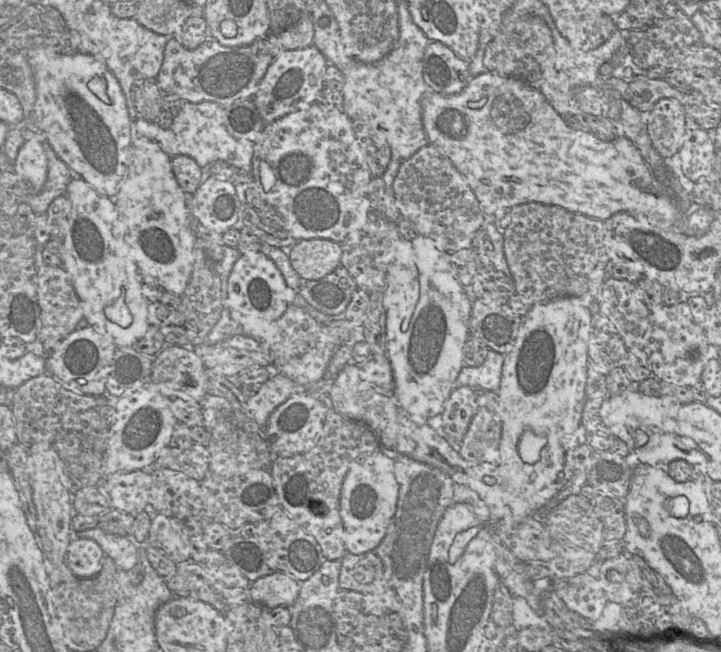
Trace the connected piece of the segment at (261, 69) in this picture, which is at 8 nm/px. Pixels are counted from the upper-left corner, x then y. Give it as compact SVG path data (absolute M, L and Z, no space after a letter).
M269 32L254 43L241 47L223 46L208 36L195 49L187 49L171 37L166 43L164 60L155 82L162 93L177 94L186 102L212 101L228 107L236 100L253 97L270 64L285 50L278 35Z

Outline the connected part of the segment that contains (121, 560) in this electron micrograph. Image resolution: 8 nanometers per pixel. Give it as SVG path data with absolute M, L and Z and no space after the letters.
M98 526L74 533L74 537L90 538L96 541L104 554L115 562L119 570L129 571L138 563L138 549L143 548L125 536L110 534Z

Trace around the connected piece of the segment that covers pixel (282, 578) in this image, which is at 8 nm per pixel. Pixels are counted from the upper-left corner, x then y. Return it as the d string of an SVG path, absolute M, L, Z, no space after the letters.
M276 572L253 582L249 588L250 600L275 608L291 607L298 598L301 583L289 575Z

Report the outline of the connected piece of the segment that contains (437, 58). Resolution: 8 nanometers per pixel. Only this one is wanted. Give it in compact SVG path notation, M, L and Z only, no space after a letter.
M430 41L425 49L423 77L430 91L442 95L460 93L473 78L469 61L437 41Z

